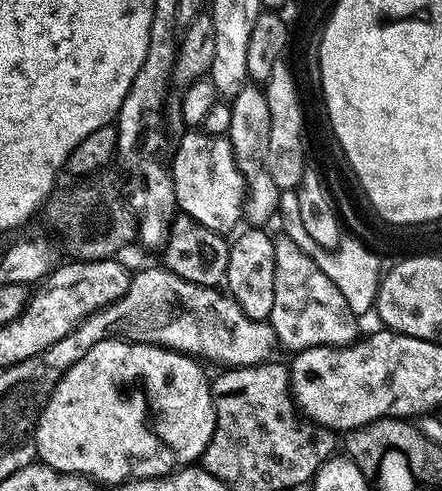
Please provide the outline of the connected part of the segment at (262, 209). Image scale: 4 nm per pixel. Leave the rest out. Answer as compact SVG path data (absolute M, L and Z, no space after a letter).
M245 83L231 97L230 130L226 133L234 150L234 158L246 183L246 220L252 226L267 225L271 216L275 217L279 209L281 189L270 178L265 164L266 150L270 146L270 106L264 97L264 88L255 83Z

